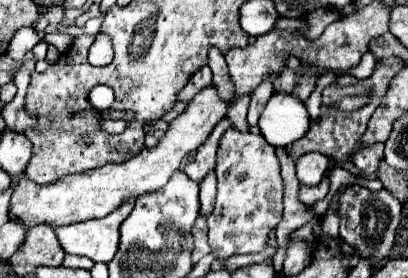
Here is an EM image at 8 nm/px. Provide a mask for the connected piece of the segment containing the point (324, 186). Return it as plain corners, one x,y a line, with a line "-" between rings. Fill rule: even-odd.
324,177
324,181
322,181
318,187
304,187
304,185
300,185
298,199
300,199
304,205
314,205
316,201
324,199
326,195
328,195
328,177

